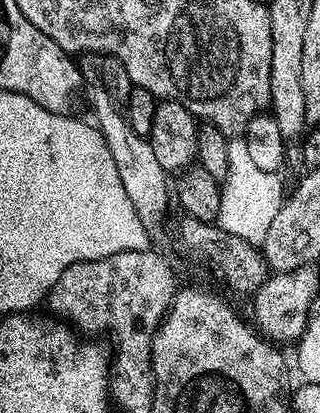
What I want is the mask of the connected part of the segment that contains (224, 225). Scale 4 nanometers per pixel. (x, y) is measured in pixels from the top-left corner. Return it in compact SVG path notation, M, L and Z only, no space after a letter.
M231 137L229 141L228 174L220 186L220 214L216 222L223 232L260 246L268 234L269 225L282 208L282 178L277 173L257 169L249 155L245 137Z

